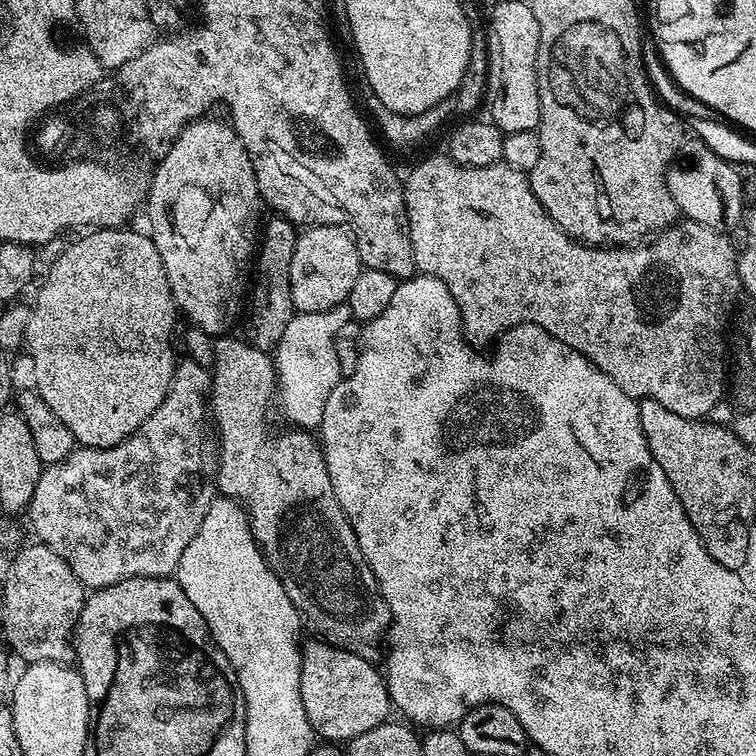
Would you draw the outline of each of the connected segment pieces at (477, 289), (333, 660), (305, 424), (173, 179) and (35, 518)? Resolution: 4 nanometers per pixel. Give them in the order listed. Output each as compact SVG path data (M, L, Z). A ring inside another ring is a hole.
M447 155L428 156L412 173L404 185L404 211L408 217L408 233L412 243L412 253L416 263L416 272L438 278L446 290L454 294L454 302L462 312L462 318L467 329L471 329L472 337L483 341L489 335L495 335L501 328L508 324L519 323L537 324L542 326L554 338L566 342L578 354L582 354L598 370L602 370L615 384L638 402L641 400L656 400L666 410L678 414L682 418L703 420L711 417L714 406L713 400L720 393L721 364L720 347L716 343L717 335L722 334L728 327L728 315L736 304L736 295L741 295L738 266L736 265L737 249L732 249L732 244L727 240L723 231L707 228L685 219L677 222L671 228L664 229L651 242L641 242L635 246L589 246L581 244L567 236L546 214L542 202L534 198L534 190L530 186L525 173L514 170L509 164L491 164L485 168L464 168L448 159Z
M312 638L300 649L300 689L302 690L302 706L306 706L306 718L310 722L313 733L324 742L347 742L358 738L358 734L366 734L366 730L374 730L374 726L385 723L389 719L388 712L393 711L392 700L388 696L388 682L383 671L366 658L358 658L358 654L350 654L350 650L342 650L337 644L328 644L325 640Z
M347 303L321 312L296 312L274 349L276 365L276 390L278 408L284 411L289 425L300 430L319 429L322 410L326 410L326 398L330 390L342 379L338 370L336 335L346 322L352 319L352 311Z
M212 118L193 120L191 124L185 126L176 135L176 140L168 147L167 154L155 165L154 171L151 173L151 184L147 192L146 208L148 206L148 224L152 227L150 235L158 254L162 258L162 266L168 275L170 290L174 299L176 299L177 309L182 313L183 319L184 316L188 319L187 323L191 327L206 330L208 336L216 338L222 334L222 326L216 320L216 300L224 300L224 292L232 292L236 288L245 287L246 280L243 280L240 275L247 268L249 271L250 261L253 259L254 249L258 244L258 229L262 224L262 219L260 220L262 201L260 199L260 191L256 185L256 172L252 169L252 159L249 158L248 151L244 149L244 144L238 138L238 134L227 123L219 124L216 120L208 119Z
M191 358L181 359L162 406L158 406L134 434L109 448L77 446L65 460L49 464L41 471L26 517L36 531L35 539L50 546L50 550L74 570L85 589L105 588L135 576L171 577L175 573L182 550L186 550L194 534L198 534L202 518L206 518L206 510L214 499L213 489L204 485L204 476L200 473L209 380L210 372L205 365Z

